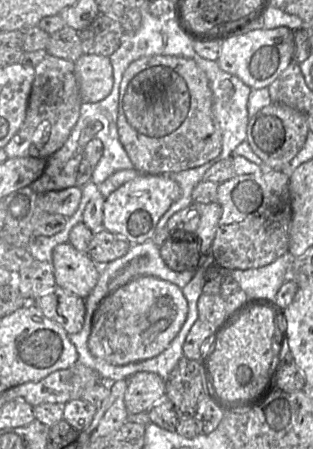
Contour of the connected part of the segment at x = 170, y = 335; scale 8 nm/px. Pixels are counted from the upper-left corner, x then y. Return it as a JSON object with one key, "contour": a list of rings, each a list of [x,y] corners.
{"contour":[[[139,276],[108,294],[92,317],[91,354],[112,365],[127,365],[161,354],[177,336],[188,314],[181,288],[154,276]]]}

